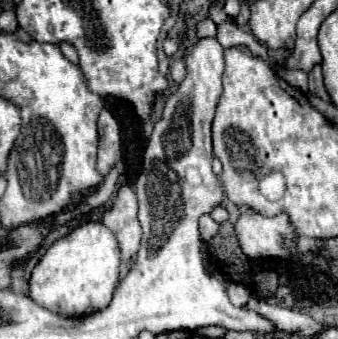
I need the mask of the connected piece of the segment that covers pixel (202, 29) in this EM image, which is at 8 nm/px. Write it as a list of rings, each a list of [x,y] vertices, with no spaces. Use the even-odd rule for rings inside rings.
[[[204,19],[197,23],[196,25],[196,36],[201,39],[205,37],[216,37],[217,34],[217,26],[210,19]]]

